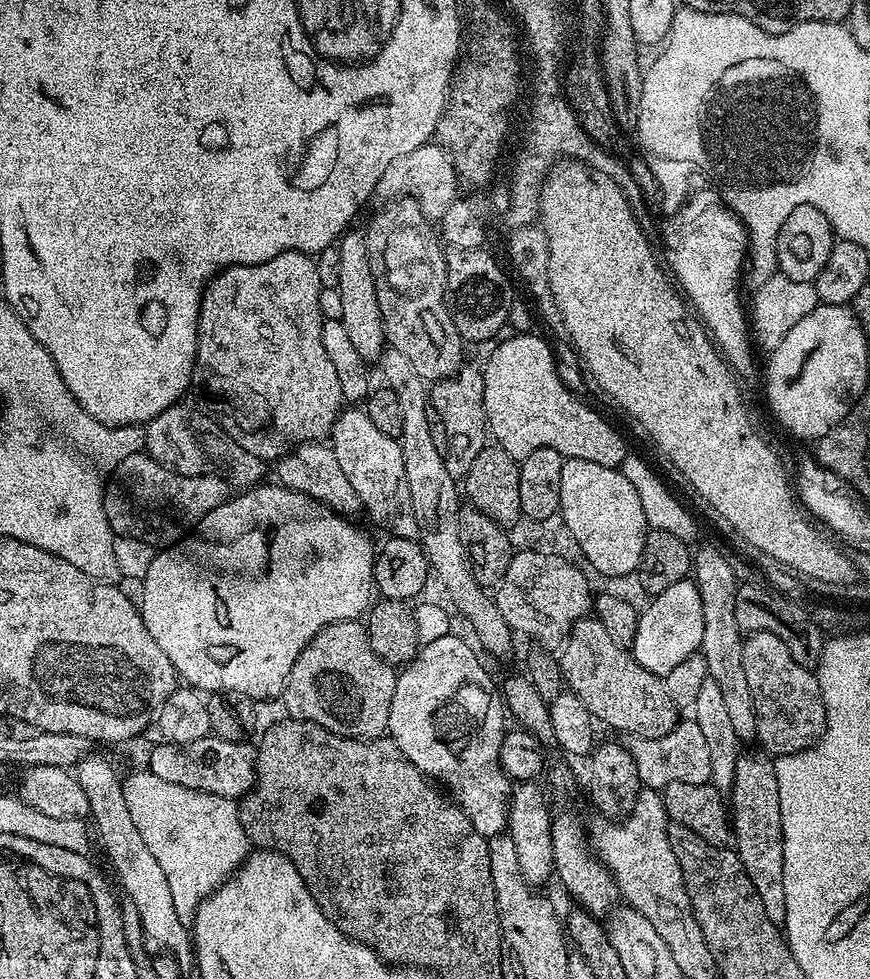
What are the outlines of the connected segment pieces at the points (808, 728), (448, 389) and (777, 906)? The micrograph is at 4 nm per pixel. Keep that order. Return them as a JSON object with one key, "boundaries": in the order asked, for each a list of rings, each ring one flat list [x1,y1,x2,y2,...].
{"boundaries":[[[753,632,745,639,742,667,746,669,746,682,754,698,756,740,769,757,798,754,817,744,826,726,826,706,816,673,794,662,794,654,769,632]],[[471,362,465,363,453,376,437,380,430,388,430,404,440,416,446,430,446,448,443,450,446,470,457,478,468,475,470,466,489,443,488,419,484,409,484,373]],[[741,755,736,764,730,793,730,836,750,882,754,882,754,890,758,890,758,898,762,898,762,906,766,906,770,922,780,926,786,918,786,904,785,891,782,890,784,835,778,802,778,778,775,763,767,755,759,755]]]}

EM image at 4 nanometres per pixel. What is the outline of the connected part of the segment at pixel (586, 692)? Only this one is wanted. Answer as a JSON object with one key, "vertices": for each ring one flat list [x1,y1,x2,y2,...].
{"vertices":[[579,620,562,647,558,659,567,691,582,698,593,721,600,723,601,720,616,732,629,732,629,737,642,740,662,738,662,734,674,730,678,723,678,709,666,694,663,679,641,666,625,645,614,642,600,620]]}

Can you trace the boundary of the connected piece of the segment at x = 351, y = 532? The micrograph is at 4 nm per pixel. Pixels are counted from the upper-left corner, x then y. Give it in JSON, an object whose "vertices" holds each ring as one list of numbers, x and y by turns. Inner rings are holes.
{"vertices":[[261,482,247,490,241,491,239,494,233,495,226,502,222,502,222,506,218,506,218,510,210,510,210,514,206,514,206,518,202,518,200,523,192,529,191,533,179,540,177,544,169,544,161,547,157,551,154,562,150,562,150,570,146,570,144,579,139,585,140,588,140,600,138,596,138,607,140,609,140,617,142,622,146,622,146,630,150,630,150,638,154,638,154,642,158,642,159,648,162,649,162,654,166,654,166,658,170,658,170,662,174,666,177,677,187,687,195,688,204,694,211,694,213,692,237,692,243,696,248,696,253,702,261,702,260,700,268,700,271,696,279,697,284,690,284,683,286,678,290,674,290,666,294,666,294,662,298,662,298,654,302,654,302,650,305,646,313,640,314,637,322,631,326,626,330,626,334,622,342,622,343,620,360,620,361,617,367,613,370,605,374,600,374,581,372,575,374,574,374,566,376,565,376,554,378,551,377,545,372,545,372,540,363,532,360,528,355,528,352,525,353,521,347,516,340,516,337,512,331,512,325,504,319,504,314,498,310,498,306,494,301,492,295,492,289,488,284,487,279,482]]}

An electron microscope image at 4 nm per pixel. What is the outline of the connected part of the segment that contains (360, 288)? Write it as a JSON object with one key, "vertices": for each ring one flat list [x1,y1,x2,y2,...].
{"vertices":[[349,230,338,241,338,286,342,294,342,318,340,324,346,326,346,334,358,354,365,362,379,361,386,347,386,337,382,326,382,310,378,310,378,290,374,290,374,278,370,274,370,258,366,250,363,231]]}

